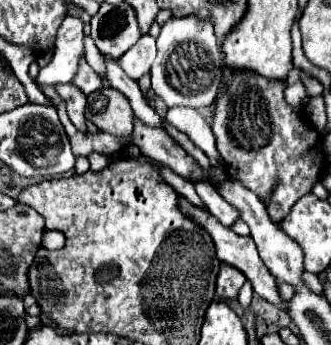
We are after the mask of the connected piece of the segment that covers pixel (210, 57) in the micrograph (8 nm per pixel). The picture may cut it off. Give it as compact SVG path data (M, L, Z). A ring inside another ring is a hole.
M197 16L169 18L161 26L157 38L157 58L151 66L153 92L167 104L167 108L209 108L217 98L221 78L221 54L213 34L213 24L209 20L199 20Z

